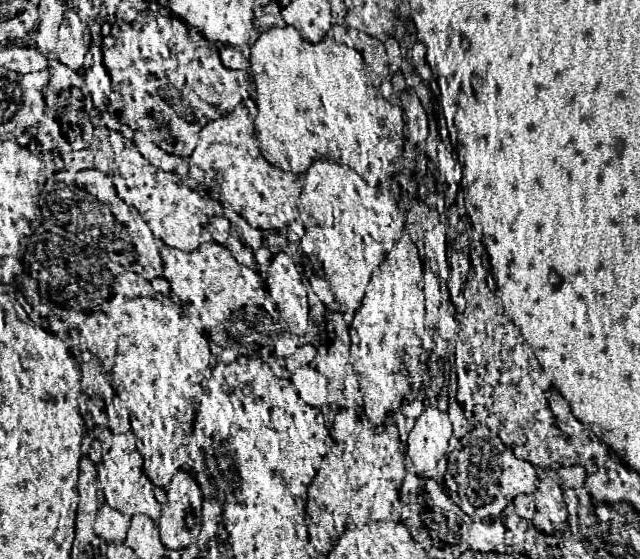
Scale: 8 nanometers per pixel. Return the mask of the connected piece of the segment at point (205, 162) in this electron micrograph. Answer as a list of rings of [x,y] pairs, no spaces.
[[[246,97],[228,115],[208,121],[200,129],[196,147],[194,147],[192,155],[188,157],[190,177],[196,179],[216,201],[228,203],[232,207],[232,211],[238,213],[250,227],[262,229],[262,231],[270,231],[270,229],[274,231],[274,229],[286,227],[292,219],[296,219],[296,215],[298,215],[296,213],[296,199],[302,193],[302,177],[294,175],[294,173],[286,173],[262,159],[262,155],[254,143],[254,137],[252,137],[252,121],[250,121],[252,113],[254,113],[254,105]]]

